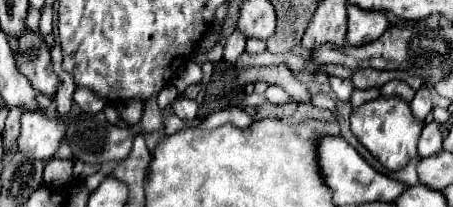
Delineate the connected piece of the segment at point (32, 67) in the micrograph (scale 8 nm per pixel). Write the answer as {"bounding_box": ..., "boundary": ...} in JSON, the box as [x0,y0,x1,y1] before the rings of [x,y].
{"bounding_box":[16,29,58,99],"boundary":[[[26,29],[18,41],[16,65],[22,75],[28,77],[32,87],[46,97],[54,99],[58,89],[58,75],[52,69],[50,49],[42,43],[40,35]]]}

